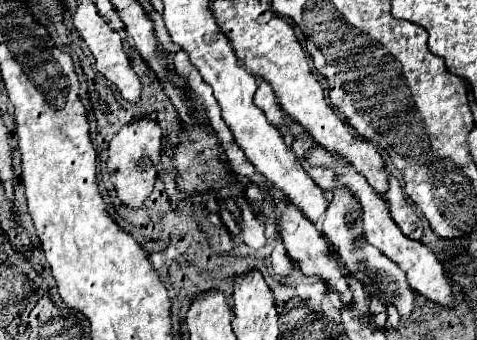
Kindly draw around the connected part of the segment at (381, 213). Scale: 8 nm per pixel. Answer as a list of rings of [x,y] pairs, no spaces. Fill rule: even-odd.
[[[313,145],[311,149],[307,149],[305,159],[313,167],[325,167],[325,169],[333,169],[335,171],[335,189],[349,189],[353,193],[353,197],[361,205],[361,211],[363,211],[363,217],[361,217],[363,235],[361,237],[369,245],[377,247],[383,255],[387,255],[393,263],[397,263],[405,271],[407,281],[409,281],[409,285],[415,291],[419,291],[421,295],[425,295],[427,299],[431,299],[431,301],[435,301],[439,305],[451,305],[453,303],[449,281],[445,279],[443,265],[439,263],[439,259],[435,257],[435,253],[427,245],[423,245],[421,241],[407,239],[407,235],[403,235],[403,231],[391,219],[387,203],[375,193],[375,189],[367,183],[367,179],[363,175],[359,175],[353,167],[349,167],[349,163],[343,163],[343,159],[339,159],[339,155],[331,155],[325,147],[319,147],[319,145]]]

